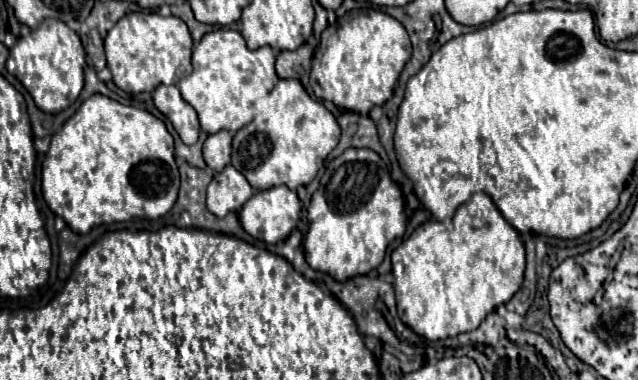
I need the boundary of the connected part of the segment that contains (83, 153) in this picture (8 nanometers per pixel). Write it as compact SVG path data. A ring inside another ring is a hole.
M102 94L84 100L76 114L64 122L62 130L52 136L46 160L42 162L42 196L50 210L64 218L76 234L86 234L94 226L130 218L156 220L174 206L178 188L180 176L174 162L174 140L166 124L142 108L124 106Z

